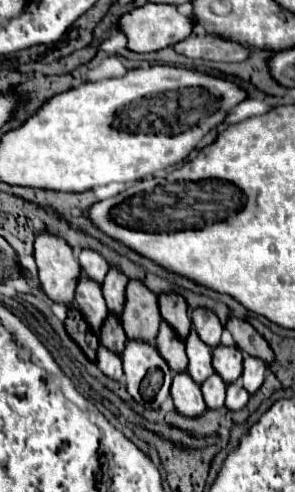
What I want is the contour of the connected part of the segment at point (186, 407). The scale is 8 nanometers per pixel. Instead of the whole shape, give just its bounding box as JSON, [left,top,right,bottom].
[171,372,207,416]

